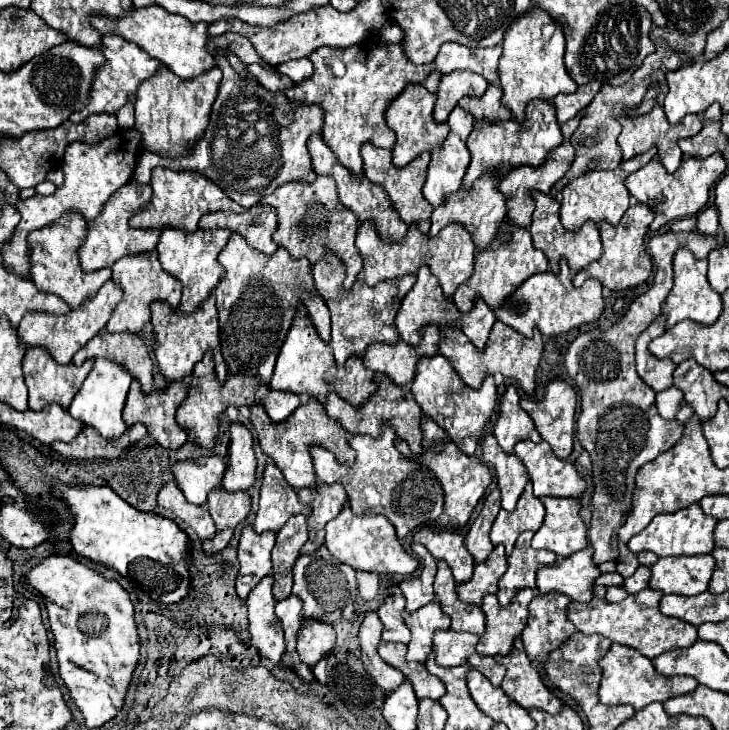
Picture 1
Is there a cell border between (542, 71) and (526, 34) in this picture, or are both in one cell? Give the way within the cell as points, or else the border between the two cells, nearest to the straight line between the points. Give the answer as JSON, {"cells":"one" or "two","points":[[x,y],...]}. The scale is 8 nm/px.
{"cells":"one","points":[[529,49]]}

